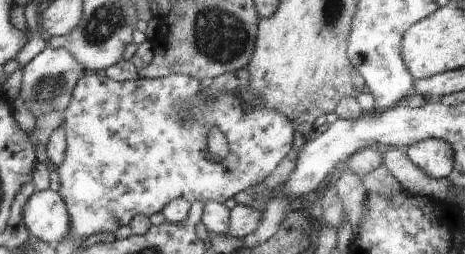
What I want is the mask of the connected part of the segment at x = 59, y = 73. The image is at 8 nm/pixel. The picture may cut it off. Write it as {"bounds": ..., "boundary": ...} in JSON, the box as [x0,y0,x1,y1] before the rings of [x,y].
{"bounds":[20,49,85,119],"boundary":[[[46,49],[38,53],[28,65],[22,69],[23,79],[20,89],[20,97],[24,99],[28,110],[35,119],[44,117],[52,111],[64,112],[70,103],[72,91],[78,84],[80,77],[83,77],[85,69],[82,69],[72,53],[64,51],[64,49]]]}

